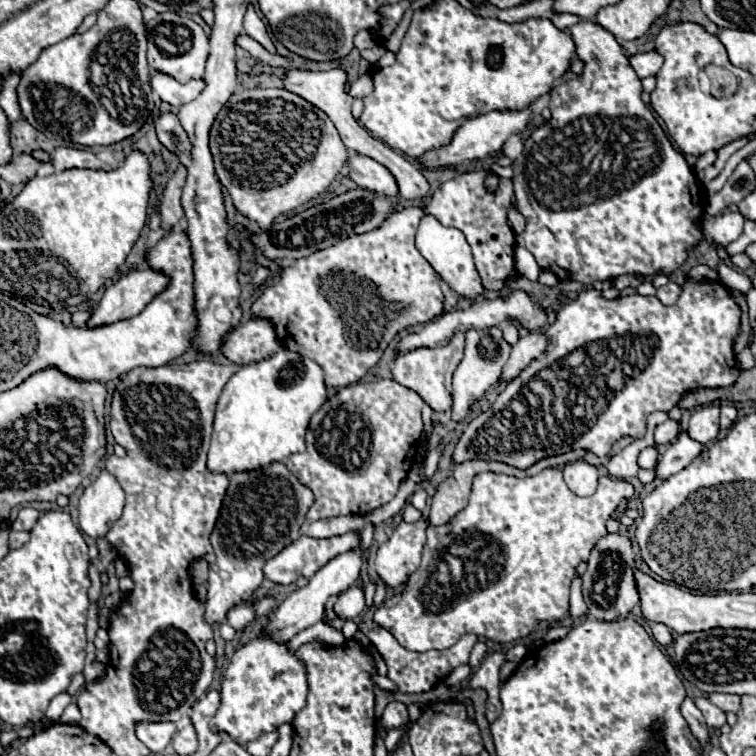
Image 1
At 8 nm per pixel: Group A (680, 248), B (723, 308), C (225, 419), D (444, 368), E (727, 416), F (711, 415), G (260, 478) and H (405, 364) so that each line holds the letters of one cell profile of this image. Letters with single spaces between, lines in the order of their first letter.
A
B
C
D H
E
F
G

